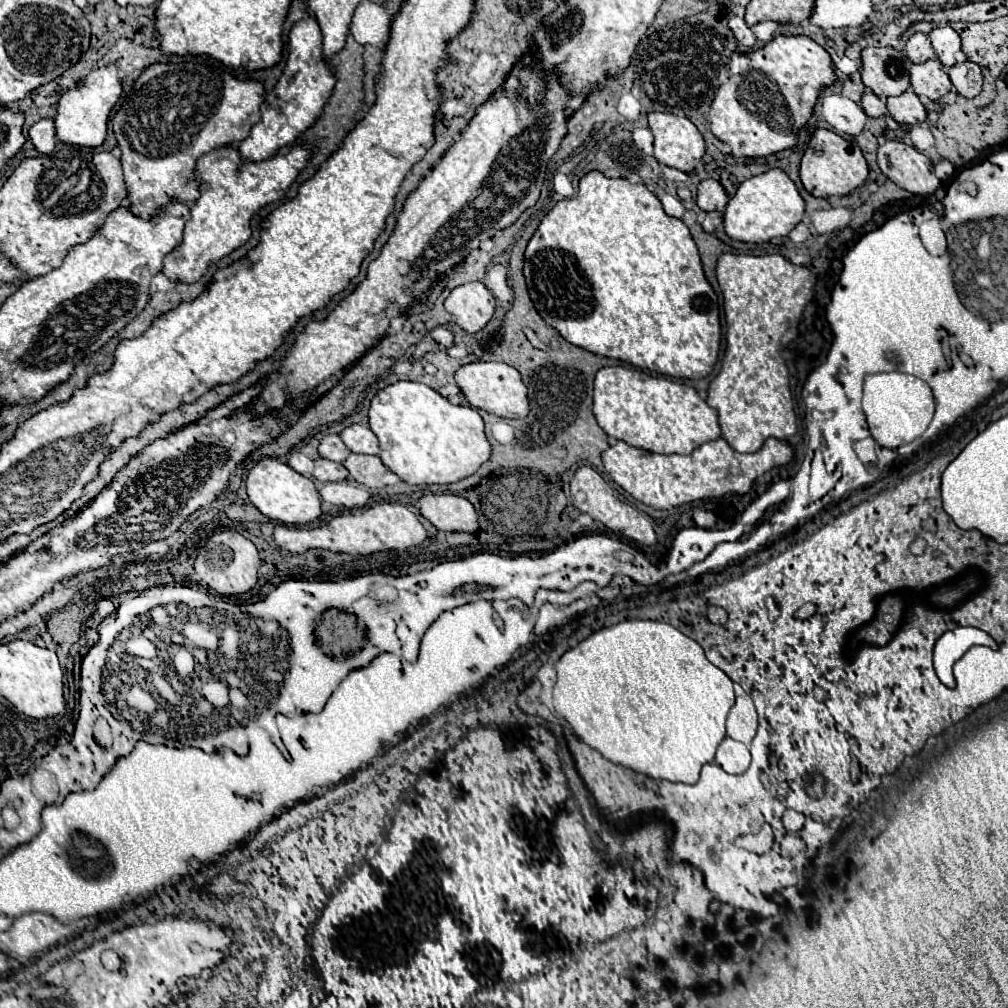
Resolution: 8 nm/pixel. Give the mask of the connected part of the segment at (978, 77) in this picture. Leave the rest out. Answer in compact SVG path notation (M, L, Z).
M963 62L963 64L955 64L947 70L953 86L957 88L957 92L965 98L975 98L981 92L983 86L983 74L981 68L975 62Z

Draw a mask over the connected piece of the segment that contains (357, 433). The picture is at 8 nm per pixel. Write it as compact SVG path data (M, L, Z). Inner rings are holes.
M351 424L339 436L341 436L343 444L351 452L359 452L359 454L379 454L377 436L365 424Z

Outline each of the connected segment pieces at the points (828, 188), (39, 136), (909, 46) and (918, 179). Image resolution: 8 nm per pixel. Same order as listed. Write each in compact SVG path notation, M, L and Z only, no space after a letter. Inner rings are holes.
M817 130L813 134L811 144L801 158L801 170L799 170L799 176L801 176L805 190L817 198L849 196L853 190L863 186L867 174L869 174L869 166L861 154L861 148L857 144L841 138L839 134L835 134L831 130ZM815 146L821 148L821 154L813 152Z
M39 120L29 128L29 140L33 142L35 150L43 156L49 156L57 144L53 120Z
M913 34L907 44L905 44L905 50L907 50L907 58L913 62L913 64L923 64L931 58L935 58L935 50L929 42L929 36L927 34Z
M891 140L879 146L877 162L891 182L913 194L929 196L941 184L939 178L933 174L931 160L905 142Z

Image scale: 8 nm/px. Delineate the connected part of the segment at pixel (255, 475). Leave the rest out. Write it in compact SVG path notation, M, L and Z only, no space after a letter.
M263 458L261 462L257 462L249 470L245 486L251 504L271 520L283 524L307 524L311 520L317 520L321 514L321 498L315 490L315 484L277 458Z

